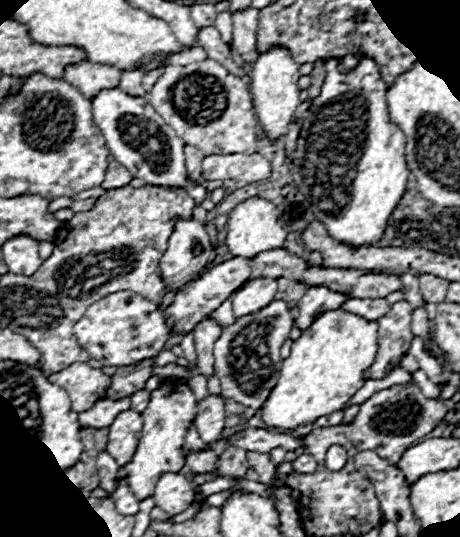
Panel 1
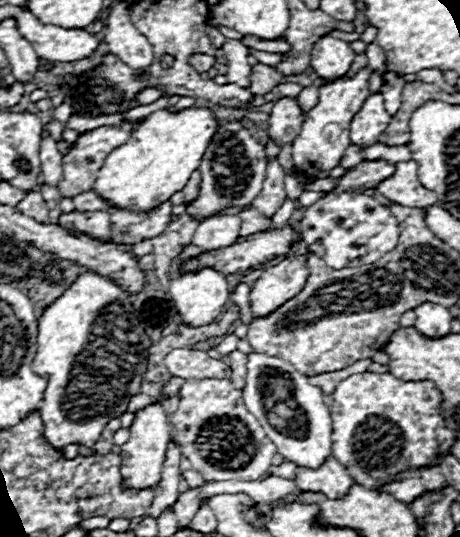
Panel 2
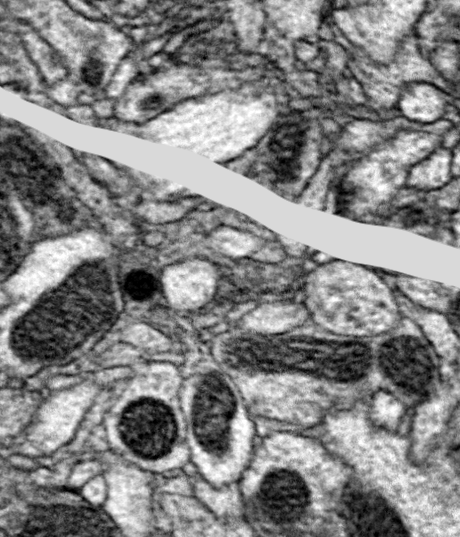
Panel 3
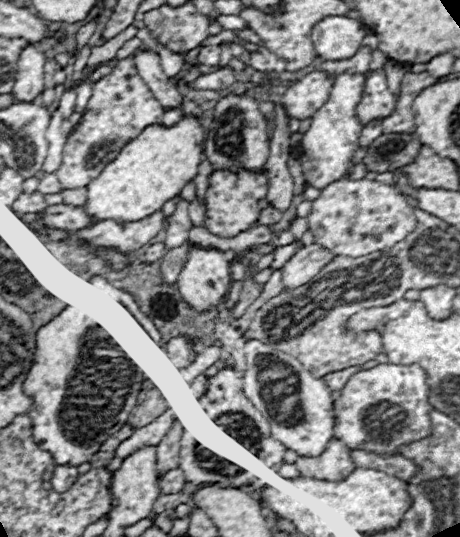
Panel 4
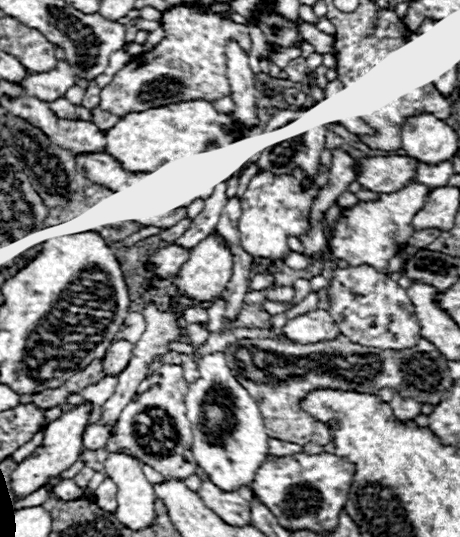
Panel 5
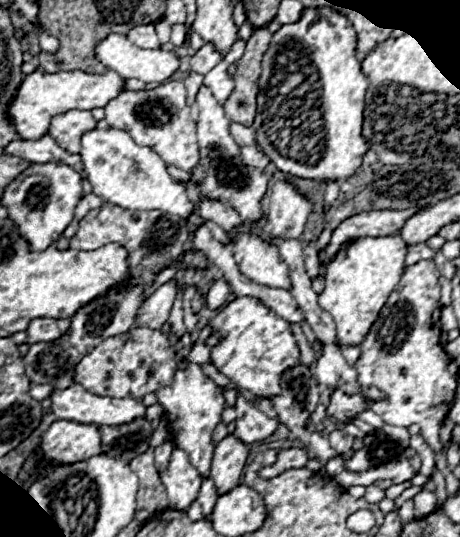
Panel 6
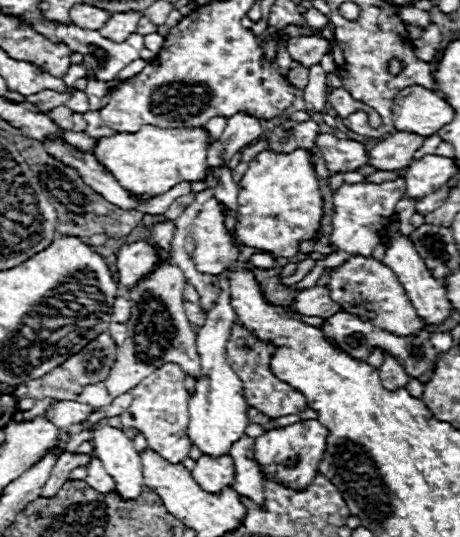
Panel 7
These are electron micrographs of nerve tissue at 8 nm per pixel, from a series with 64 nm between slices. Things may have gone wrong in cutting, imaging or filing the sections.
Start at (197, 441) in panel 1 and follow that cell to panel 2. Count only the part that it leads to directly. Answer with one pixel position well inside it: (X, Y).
(308, 99)

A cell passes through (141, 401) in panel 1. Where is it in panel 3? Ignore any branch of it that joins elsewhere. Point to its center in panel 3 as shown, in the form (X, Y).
(408, 198)

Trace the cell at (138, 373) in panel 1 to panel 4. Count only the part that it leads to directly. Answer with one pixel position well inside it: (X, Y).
(391, 152)

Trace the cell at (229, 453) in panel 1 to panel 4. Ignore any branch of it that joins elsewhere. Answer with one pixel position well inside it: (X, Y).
(263, 60)

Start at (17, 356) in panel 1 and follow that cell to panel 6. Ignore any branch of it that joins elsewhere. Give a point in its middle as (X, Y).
(74, 403)

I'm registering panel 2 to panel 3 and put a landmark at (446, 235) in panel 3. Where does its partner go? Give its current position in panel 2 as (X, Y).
(411, 167)

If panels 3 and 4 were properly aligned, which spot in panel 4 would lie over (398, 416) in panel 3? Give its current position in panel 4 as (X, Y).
(451, 305)

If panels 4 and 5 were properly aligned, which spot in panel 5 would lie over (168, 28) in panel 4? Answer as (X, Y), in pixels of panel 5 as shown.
(272, 24)

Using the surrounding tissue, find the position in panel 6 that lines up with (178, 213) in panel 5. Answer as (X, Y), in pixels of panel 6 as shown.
(324, 265)

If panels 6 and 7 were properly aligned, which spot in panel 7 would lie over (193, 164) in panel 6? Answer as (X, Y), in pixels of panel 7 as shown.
(170, 362)

